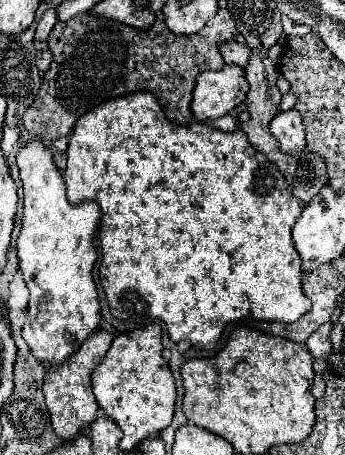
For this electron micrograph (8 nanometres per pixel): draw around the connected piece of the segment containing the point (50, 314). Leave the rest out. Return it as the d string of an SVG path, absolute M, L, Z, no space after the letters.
M40 138L30 140L16 156L20 168L22 188L24 188L24 212L22 212L22 230L18 236L18 268L24 274L26 286L30 290L28 302L28 320L24 324L24 340L30 346L34 358L46 364L62 364L64 358L74 354L80 344L100 326L100 306L98 292L92 280L92 268L96 262L94 238L100 228L100 206L96 202L70 204L66 198L66 186L60 170L54 164L50 148L42 144Z

